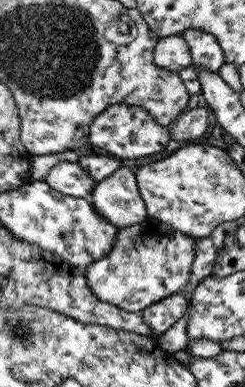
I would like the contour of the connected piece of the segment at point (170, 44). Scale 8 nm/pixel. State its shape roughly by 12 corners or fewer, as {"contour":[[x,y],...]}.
{"contour":[[182,35],[162,37],[155,61],[168,70],[193,65]]}

